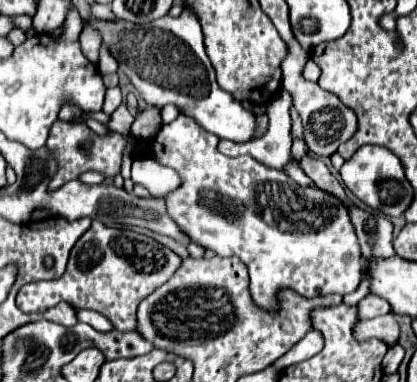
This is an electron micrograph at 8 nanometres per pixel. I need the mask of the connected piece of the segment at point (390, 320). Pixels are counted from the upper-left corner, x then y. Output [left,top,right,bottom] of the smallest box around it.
[355,314,399,346]

